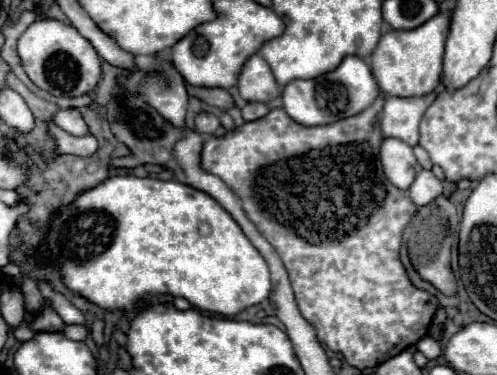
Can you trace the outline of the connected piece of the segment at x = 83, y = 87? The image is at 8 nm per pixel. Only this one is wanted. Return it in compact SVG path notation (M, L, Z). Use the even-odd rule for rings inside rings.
M36 20L18 40L18 56L28 78L52 96L82 96L96 88L102 68L100 56L92 44L78 34L74 26L66 26L58 20Z

